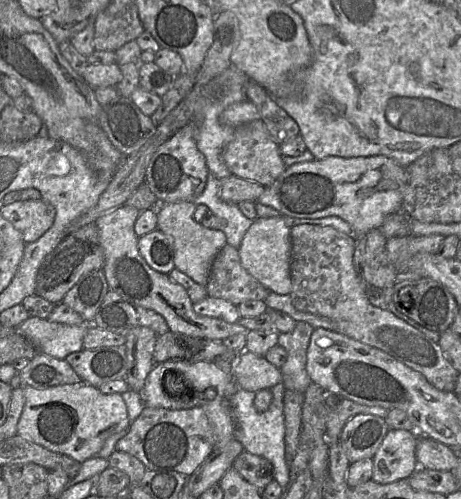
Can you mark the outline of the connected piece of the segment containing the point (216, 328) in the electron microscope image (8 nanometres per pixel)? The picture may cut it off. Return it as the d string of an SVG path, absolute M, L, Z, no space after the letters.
M126 204L110 211L95 221L99 241L104 253L105 275L109 289L134 305L150 309L161 315L169 330L176 334L209 340L224 340L238 333L248 331L238 323L227 323L222 319L197 314L193 309L186 289L172 280L168 274L152 269L138 250L138 236L134 225L141 211Z

